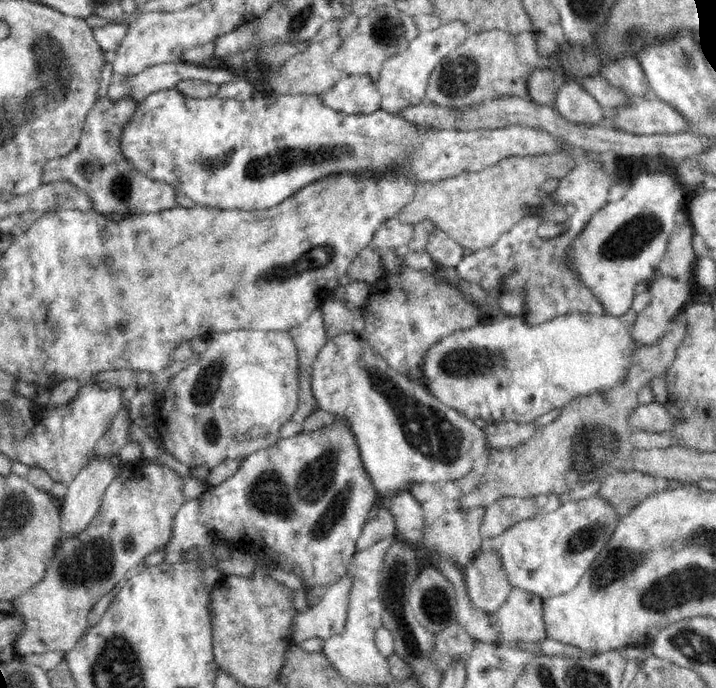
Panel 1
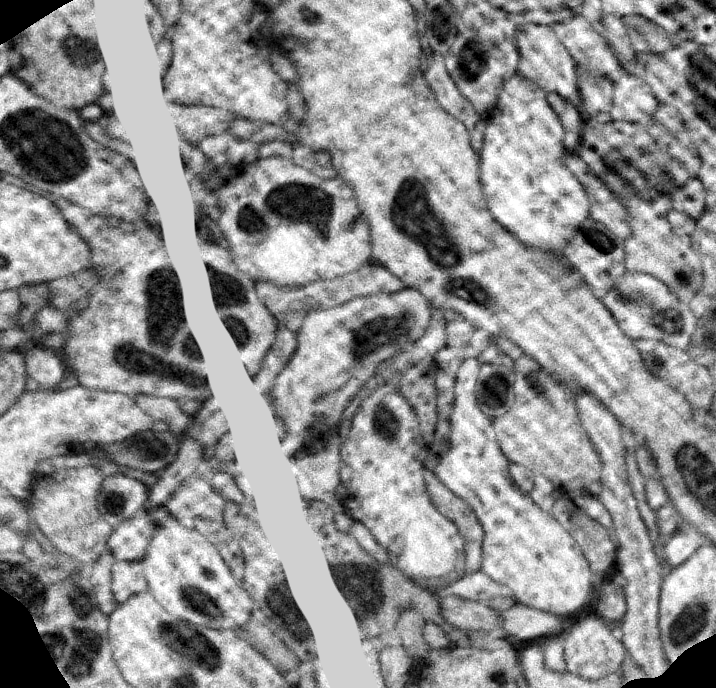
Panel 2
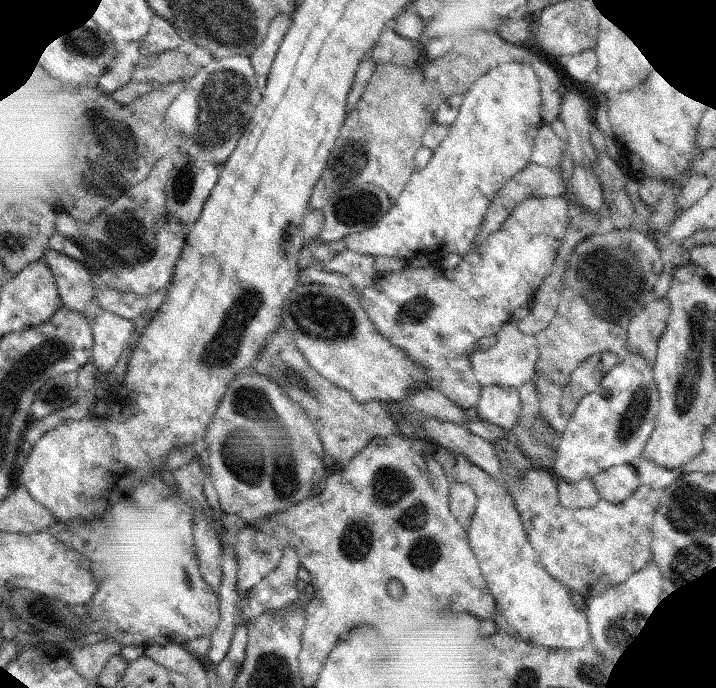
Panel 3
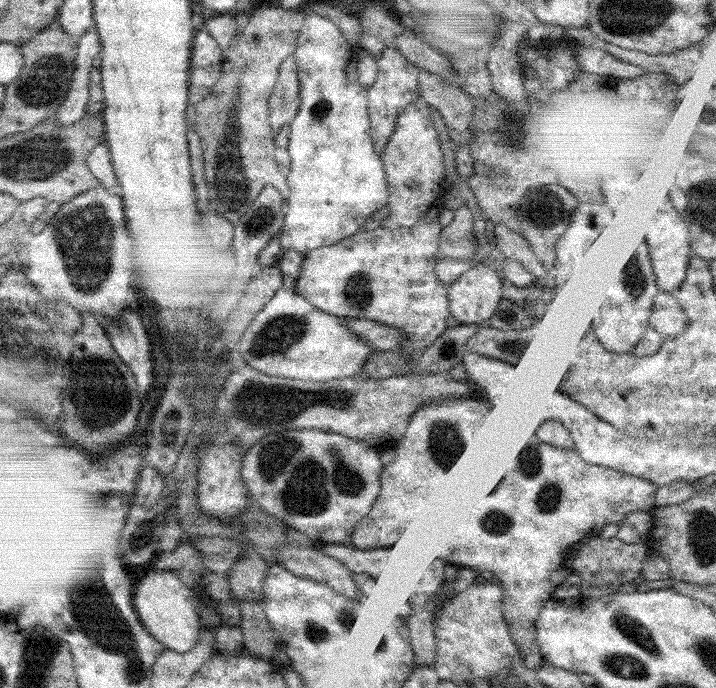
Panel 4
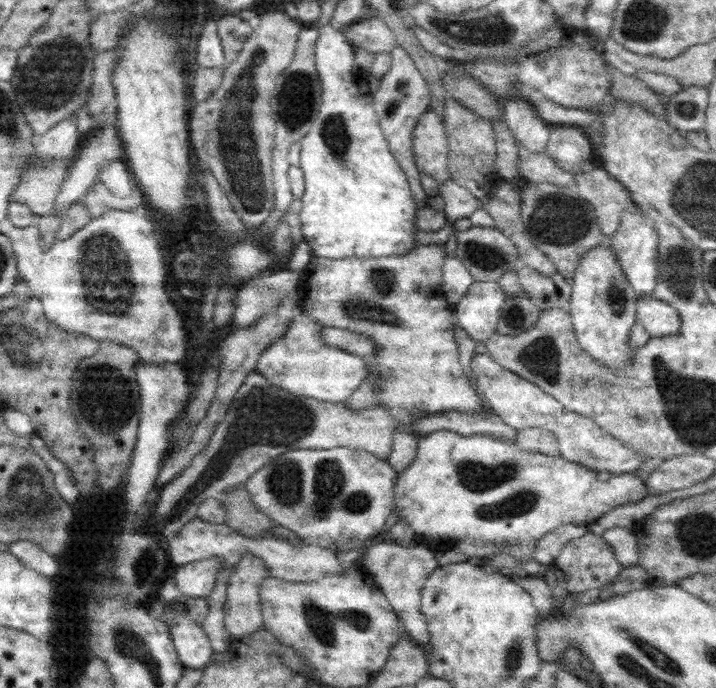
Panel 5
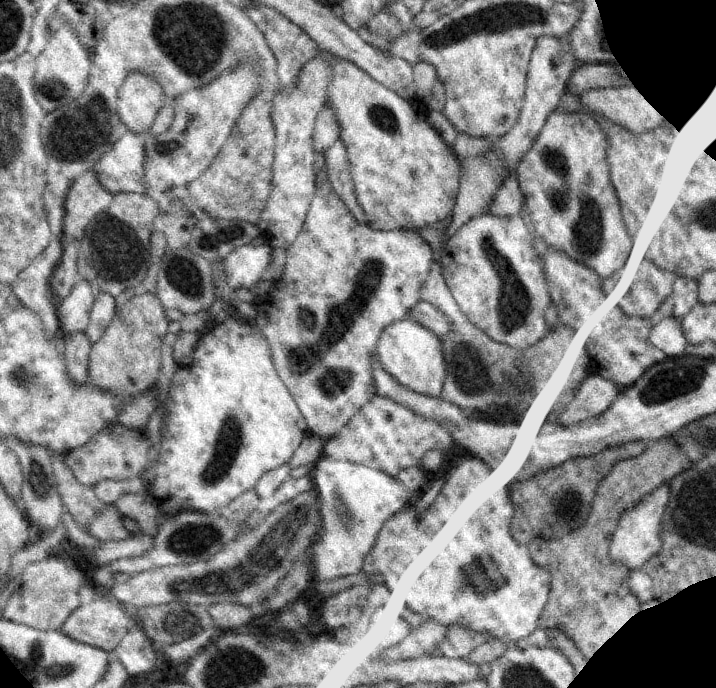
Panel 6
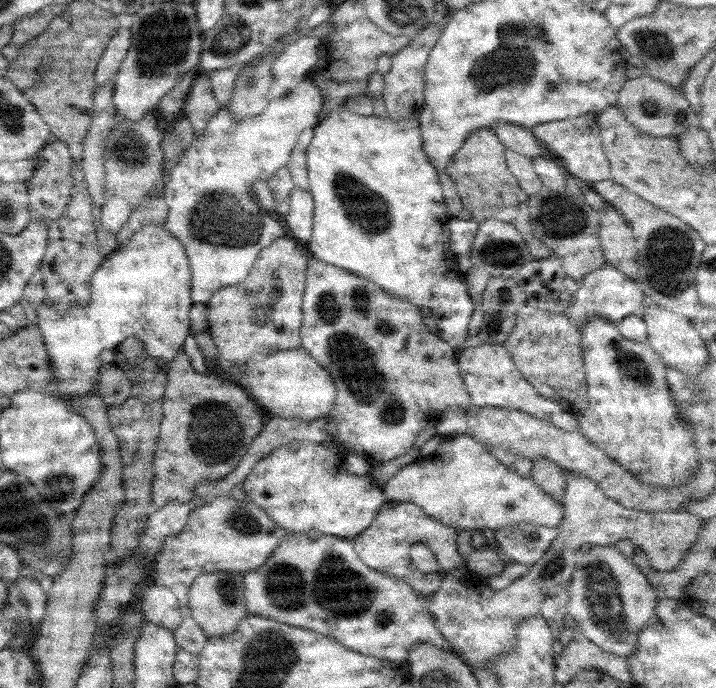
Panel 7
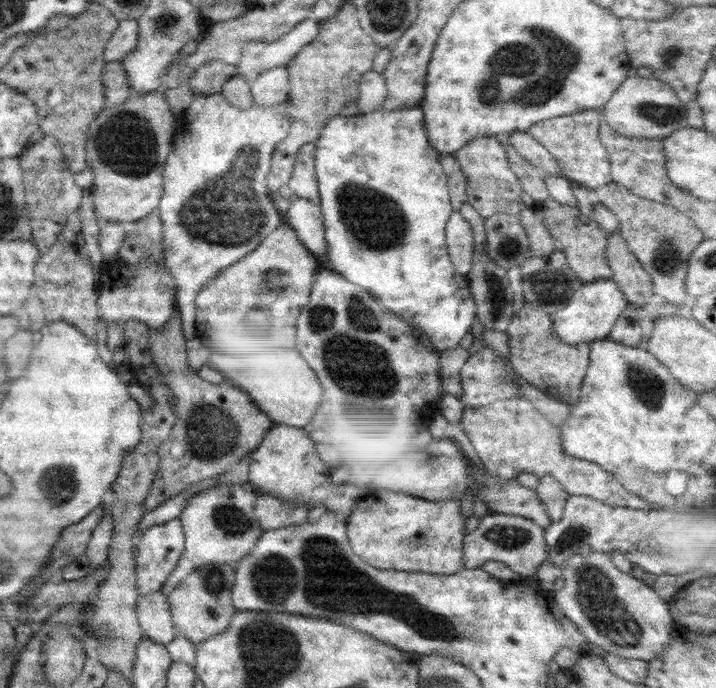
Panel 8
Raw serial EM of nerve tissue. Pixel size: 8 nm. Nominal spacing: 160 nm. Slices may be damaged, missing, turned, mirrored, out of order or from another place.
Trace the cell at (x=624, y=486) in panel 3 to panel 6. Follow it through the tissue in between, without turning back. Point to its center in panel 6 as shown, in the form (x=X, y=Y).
(x=140, y=96)

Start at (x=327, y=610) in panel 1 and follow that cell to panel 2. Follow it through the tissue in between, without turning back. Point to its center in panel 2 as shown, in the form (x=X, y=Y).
(x=45, y=365)

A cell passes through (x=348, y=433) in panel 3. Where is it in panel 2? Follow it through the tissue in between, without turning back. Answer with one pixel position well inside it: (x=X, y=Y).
(x=287, y=306)

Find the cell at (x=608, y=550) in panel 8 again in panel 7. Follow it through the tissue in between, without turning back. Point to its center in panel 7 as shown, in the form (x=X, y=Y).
(x=481, y=624)

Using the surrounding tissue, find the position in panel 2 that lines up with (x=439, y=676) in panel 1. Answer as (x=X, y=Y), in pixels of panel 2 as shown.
(x=44, y=518)

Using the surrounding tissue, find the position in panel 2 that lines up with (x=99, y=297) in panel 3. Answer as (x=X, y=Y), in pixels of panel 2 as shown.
(x=508, y=114)

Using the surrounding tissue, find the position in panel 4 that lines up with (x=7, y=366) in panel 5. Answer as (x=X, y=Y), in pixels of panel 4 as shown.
(x=0, y=361)

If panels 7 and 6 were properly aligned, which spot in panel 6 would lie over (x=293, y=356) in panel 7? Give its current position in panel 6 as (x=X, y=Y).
(x=403, y=385)

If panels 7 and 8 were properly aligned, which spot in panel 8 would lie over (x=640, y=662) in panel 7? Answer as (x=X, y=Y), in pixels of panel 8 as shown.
(x=640, y=662)

